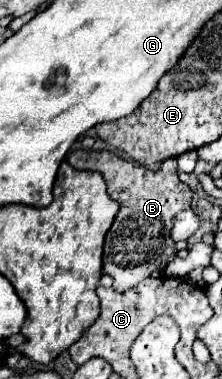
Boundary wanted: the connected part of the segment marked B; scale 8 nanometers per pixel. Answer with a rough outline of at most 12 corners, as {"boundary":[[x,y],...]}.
{"boundary":[[106,149],[68,163],[100,171],[120,203],[104,243],[116,291],[176,257],[192,189],[177,158],[157,171]]}

